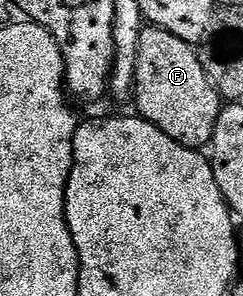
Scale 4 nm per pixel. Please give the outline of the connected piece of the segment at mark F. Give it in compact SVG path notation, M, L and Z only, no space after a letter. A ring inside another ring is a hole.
M146 26L138 38L138 66L134 89L135 111L150 121L162 134L187 148L204 150L211 145L220 117L222 99L206 78L200 53L193 45L174 38L161 28Z

